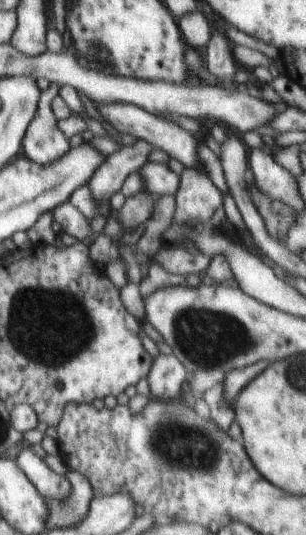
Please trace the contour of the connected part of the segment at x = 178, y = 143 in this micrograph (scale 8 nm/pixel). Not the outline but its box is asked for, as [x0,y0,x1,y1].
[95,103,207,175]

